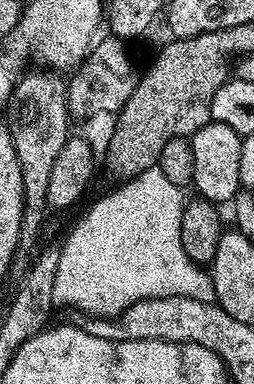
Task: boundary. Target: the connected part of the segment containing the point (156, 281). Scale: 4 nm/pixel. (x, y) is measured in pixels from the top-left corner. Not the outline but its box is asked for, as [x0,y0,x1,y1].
[53,168,214,318]

